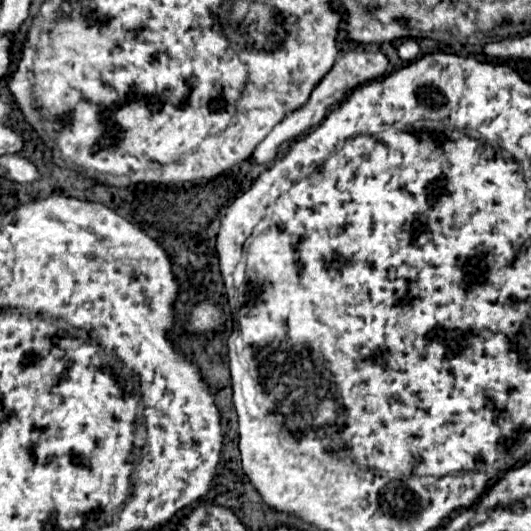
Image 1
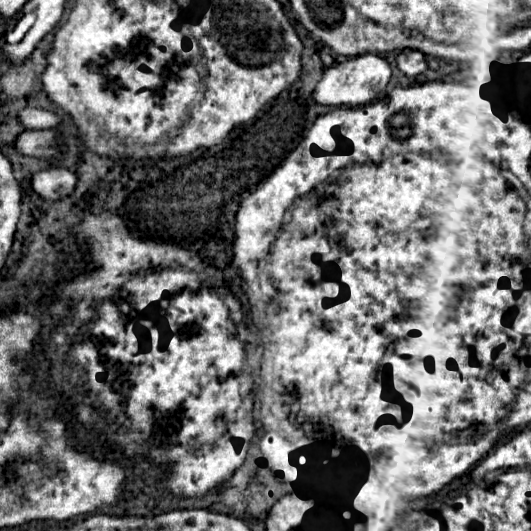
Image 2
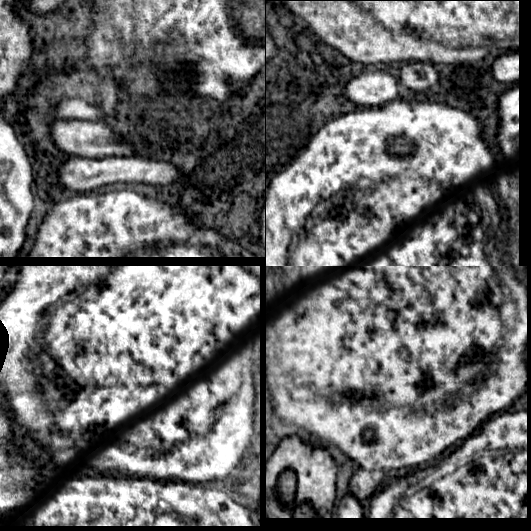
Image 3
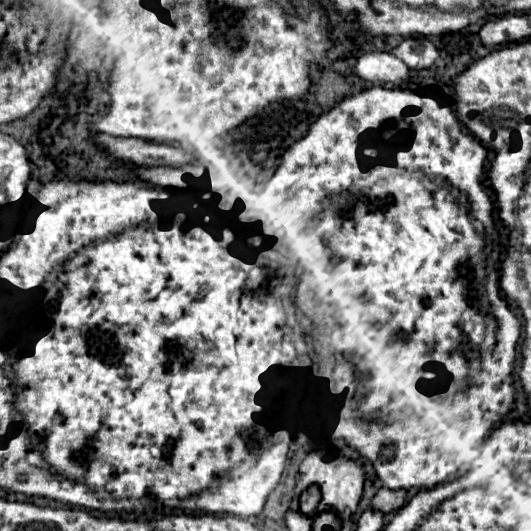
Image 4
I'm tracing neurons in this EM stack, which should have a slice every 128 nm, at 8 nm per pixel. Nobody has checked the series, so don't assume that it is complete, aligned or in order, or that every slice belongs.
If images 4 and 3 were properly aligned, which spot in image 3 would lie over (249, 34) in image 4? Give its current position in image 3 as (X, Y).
(260, 40)

